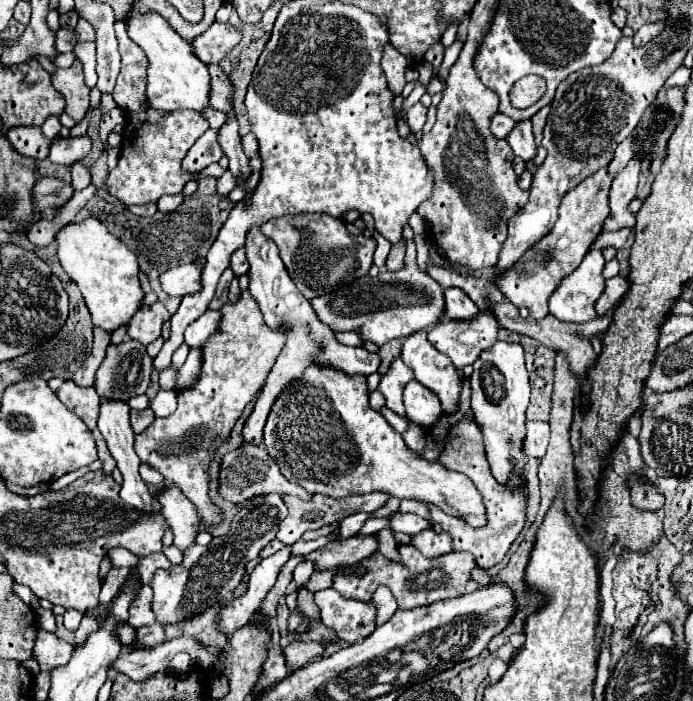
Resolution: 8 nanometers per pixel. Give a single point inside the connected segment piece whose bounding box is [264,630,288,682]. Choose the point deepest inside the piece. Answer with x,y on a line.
274,661

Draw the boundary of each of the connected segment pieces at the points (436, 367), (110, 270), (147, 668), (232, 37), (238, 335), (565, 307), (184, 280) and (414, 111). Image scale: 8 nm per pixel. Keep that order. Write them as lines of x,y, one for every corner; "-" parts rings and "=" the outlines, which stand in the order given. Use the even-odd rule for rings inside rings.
424,330
404,338
402,344
402,360
414,370
416,380
440,398
444,412
456,412
460,404
462,376
452,360
428,342
=
88,218
80,224
66,224
58,234
58,258
68,276
78,284
86,306
92,314
92,324
106,332
128,326
132,316
140,310
144,292
138,280
136,254
124,242
114,238
98,218
=
182,636
182,638
176,638
176,640
168,640
168,642
164,642
156,648
120,652
118,660
112,662
110,670
126,674
134,682
144,682
144,680
148,680
148,676
152,676
160,670
166,670
172,656
180,650
188,650
192,662
198,664
198,666
204,666
208,670
218,668
218,656
202,650
198,638
=
214,22
206,32
196,36
192,46
196,56
204,64
212,64
212,62
220,62
230,50
234,50
240,38
242,32
230,22
=
242,290
238,302
224,304
220,314
218,330
202,346
202,372
190,388
178,390
176,412
166,418
156,418
150,428
136,436
138,458
160,470
166,480
174,480
184,496
196,506
202,522
210,528
218,526
224,518
222,508
208,496
208,468
214,452
230,438
236,420
264,386
268,372
286,342
284,328
274,330
264,322
260,306
248,290
=
590,250
588,256
584,256
582,264
572,272
568,278
562,280
562,284
556,288
554,296
550,298
550,314
554,314
558,320
580,320
588,322
596,318
594,302
604,292
604,256
600,250
=
196,264
172,268
160,276
162,290
168,296
180,296
182,298
182,296
186,296
190,292
198,292
202,288
200,276
202,276
202,268
=
418,102
418,104
414,104
414,106
408,110
406,118
408,118
410,130
412,130
412,132
418,132
418,130
422,130
422,126
424,126
424,122
426,122
426,108

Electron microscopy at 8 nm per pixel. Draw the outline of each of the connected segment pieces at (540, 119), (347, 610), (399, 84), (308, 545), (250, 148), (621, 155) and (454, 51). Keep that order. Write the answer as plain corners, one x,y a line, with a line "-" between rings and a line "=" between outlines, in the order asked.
544,106
542,110
538,110
538,114
532,116
532,130
534,130
534,138
536,138
536,144
540,144
542,140
542,130
544,130
544,124
546,124
546,116
550,112
550,106
=
328,588
316,592
314,602
320,608
320,620
348,644
364,640
376,628
376,606
372,600
348,600
334,588
=
386,44
384,56
382,56
382,70
386,74
388,86
394,92
394,96
400,96
406,86
406,80
404,80
406,66
408,66
408,60
392,44
=
322,536
322,538
316,538
312,542
304,542
304,540
298,540
296,544
292,544
292,554
310,554
318,548
322,548
324,544
328,544
328,538
=
248,132
248,134
242,138
242,148
244,148
244,154
246,154
248,158
258,156
258,140
256,140
256,136
254,136
252,132
=
632,134
629,135
616,148
614,157
607,167
609,174
613,178
615,178
618,172
621,172
626,167
626,164
628,164
628,162
633,157
633,150
632,150
632,146
634,144
633,139
634,139
633,135
=
456,40
450,48
446,48
446,54
444,54
444,62
440,66
440,76
442,76
442,82
444,78
448,76
448,70
452,68
452,64
458,60
458,54
460,54
460,48
462,48
462,42

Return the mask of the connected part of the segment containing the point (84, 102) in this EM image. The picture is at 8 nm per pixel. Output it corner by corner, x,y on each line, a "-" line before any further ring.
76,60
68,70
54,70
50,78
52,86
60,90
66,100
64,112
76,122
80,122
90,108
90,88
84,84
82,62

